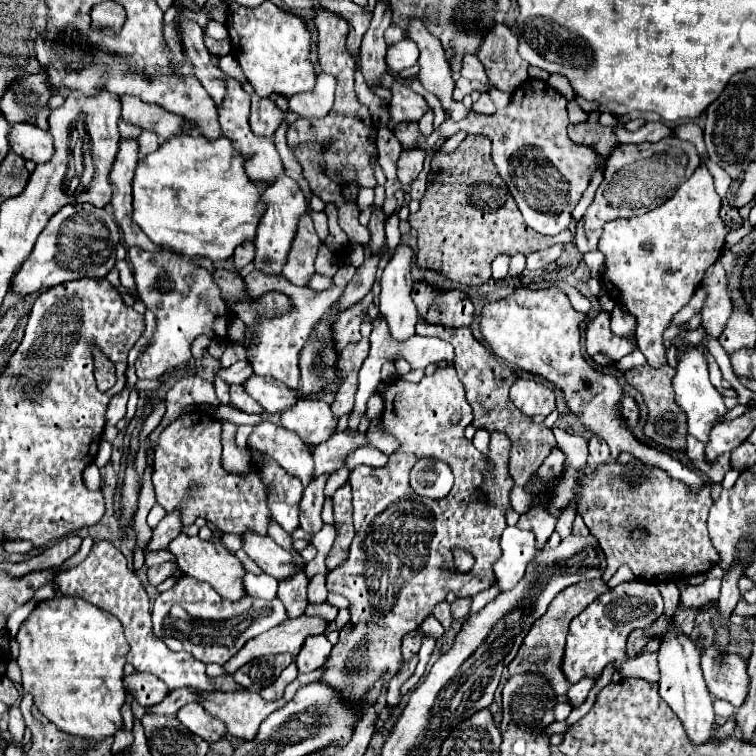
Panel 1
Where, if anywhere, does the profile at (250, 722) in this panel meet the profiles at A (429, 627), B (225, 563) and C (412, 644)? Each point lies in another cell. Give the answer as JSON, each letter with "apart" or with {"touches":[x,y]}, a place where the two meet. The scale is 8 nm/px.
{"A":"apart","B":"apart","C":"apart"}

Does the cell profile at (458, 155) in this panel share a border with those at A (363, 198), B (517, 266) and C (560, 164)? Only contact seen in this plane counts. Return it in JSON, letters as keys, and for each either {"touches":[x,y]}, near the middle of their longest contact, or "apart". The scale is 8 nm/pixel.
{"A":"apart","B":{"touches":[519,253]},"C":{"touches":[510,191]}}

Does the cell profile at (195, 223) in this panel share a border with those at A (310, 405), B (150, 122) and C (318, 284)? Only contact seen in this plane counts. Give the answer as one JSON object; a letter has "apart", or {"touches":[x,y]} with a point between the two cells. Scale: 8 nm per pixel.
{"A":"apart","B":{"touches":[171,136]},"C":"apart"}

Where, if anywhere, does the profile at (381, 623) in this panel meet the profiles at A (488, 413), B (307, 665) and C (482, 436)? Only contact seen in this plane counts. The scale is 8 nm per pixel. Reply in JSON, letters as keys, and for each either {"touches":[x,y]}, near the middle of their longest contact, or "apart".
{"A":{"touches":[464,391]},"B":{"touches":[328,655]},"C":{"touches":[480,451]}}

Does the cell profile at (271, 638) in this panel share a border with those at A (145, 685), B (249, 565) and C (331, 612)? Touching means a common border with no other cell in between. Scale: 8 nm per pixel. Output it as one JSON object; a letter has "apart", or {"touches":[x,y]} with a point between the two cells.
{"A":"apart","B":"apart","C":{"touches":[318,616]}}

